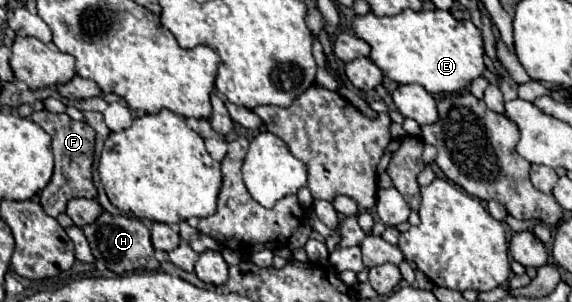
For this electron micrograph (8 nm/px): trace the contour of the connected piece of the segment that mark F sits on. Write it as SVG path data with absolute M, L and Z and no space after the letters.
M48 110L32 112L30 116L52 136L54 154L54 174L48 186L40 194L40 204L44 212L52 218L66 210L66 204L74 198L94 198L96 186L92 182L92 158L94 158L94 130L86 122L72 120L68 114L52 114Z

